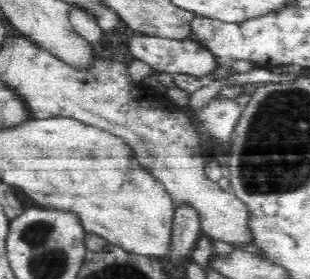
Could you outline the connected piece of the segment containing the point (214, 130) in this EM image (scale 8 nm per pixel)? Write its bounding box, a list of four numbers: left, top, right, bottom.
[199,98,243,141]

